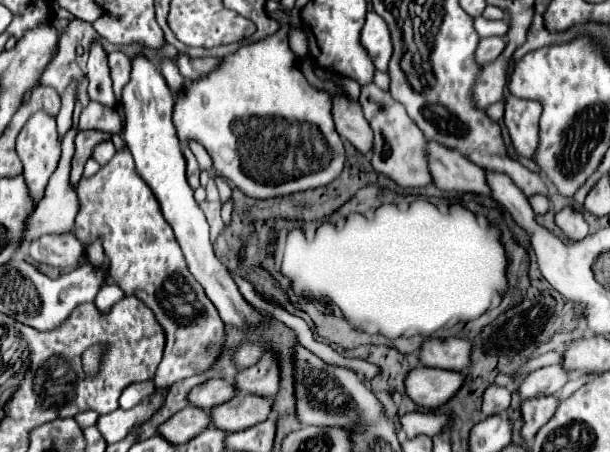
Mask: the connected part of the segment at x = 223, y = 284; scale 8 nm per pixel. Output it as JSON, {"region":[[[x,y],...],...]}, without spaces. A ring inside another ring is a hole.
{"region":[[[143,56],[133,60],[131,80],[123,88],[121,102],[125,108],[123,138],[135,158],[135,168],[137,168],[139,176],[143,176],[143,180],[149,184],[153,194],[157,196],[157,200],[161,204],[161,212],[175,232],[175,238],[185,254],[185,260],[187,260],[191,274],[203,286],[207,298],[215,304],[215,308],[219,310],[219,316],[225,324],[235,324],[245,330],[257,328],[261,324],[261,318],[243,300],[243,296],[239,294],[227,268],[219,262],[219,258],[213,252],[213,246],[209,240],[209,224],[207,224],[199,204],[193,198],[193,190],[189,188],[189,184],[185,180],[185,158],[179,148],[179,138],[177,138],[177,130],[173,124],[175,98],[165,82],[165,78],[161,76],[159,68],[153,62],[149,62]]]}

